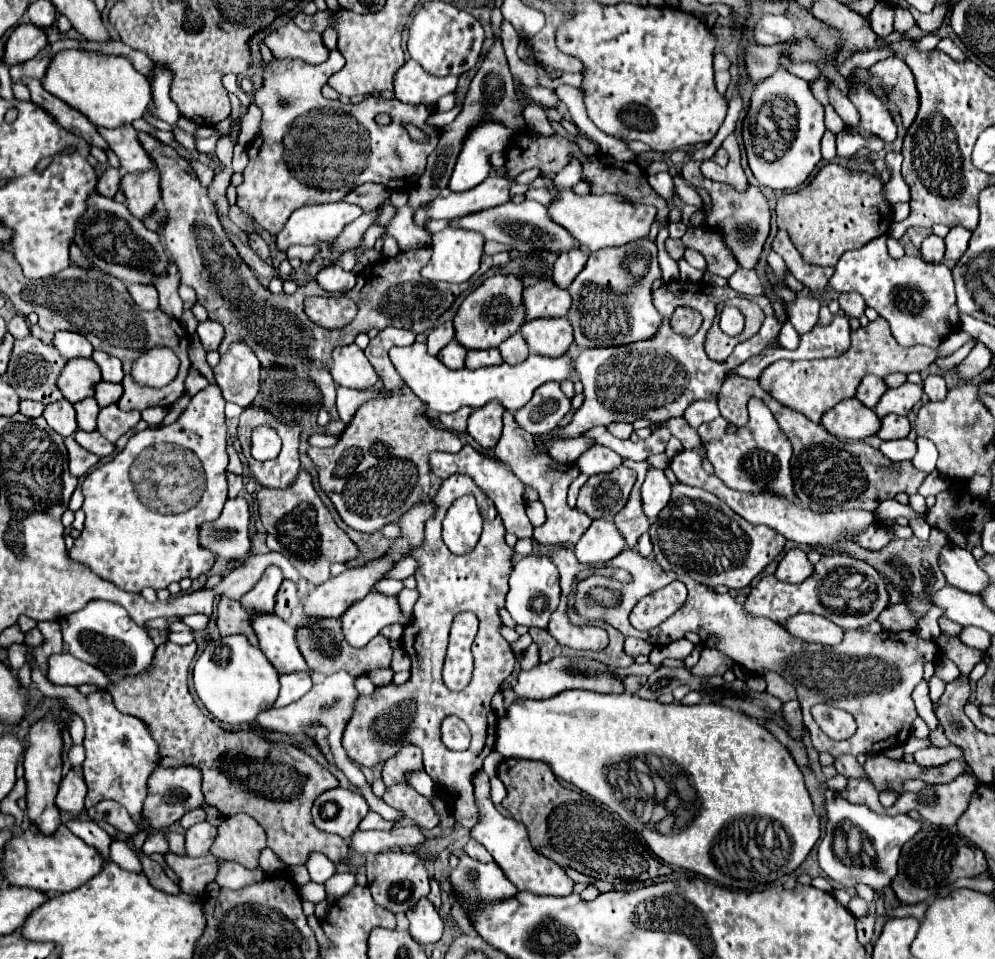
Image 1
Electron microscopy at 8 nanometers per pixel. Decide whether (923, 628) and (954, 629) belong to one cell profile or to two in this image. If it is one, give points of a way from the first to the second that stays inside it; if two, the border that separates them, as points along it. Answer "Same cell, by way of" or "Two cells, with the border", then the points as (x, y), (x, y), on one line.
Two cells, with the border (940, 634), (940, 626), (938, 625), (938, 619), (942, 615)

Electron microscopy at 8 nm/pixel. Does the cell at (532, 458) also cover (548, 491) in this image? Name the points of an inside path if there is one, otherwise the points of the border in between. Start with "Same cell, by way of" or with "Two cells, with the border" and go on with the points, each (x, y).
Same cell, by way of (534, 476)

